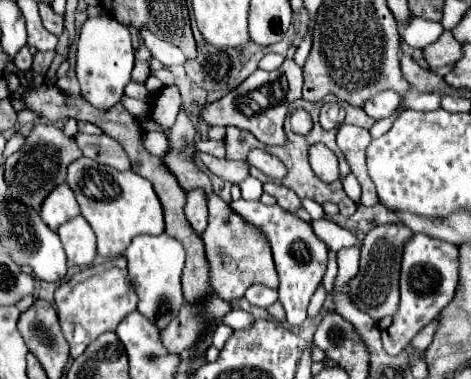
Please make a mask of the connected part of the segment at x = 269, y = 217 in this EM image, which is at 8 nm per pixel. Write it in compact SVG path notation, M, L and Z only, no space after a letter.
M237 200L231 202L231 208L251 226L259 228L265 236L265 240L271 246L273 252L273 260L275 260L275 268L279 274L279 302L283 304L285 312L287 312L287 322L291 326L299 326L305 318L307 318L307 306L309 300L313 296L313 292L319 288L323 274L327 270L327 246L313 234L311 226L281 210L277 204L275 206L265 206L261 202L245 202L245 200Z

